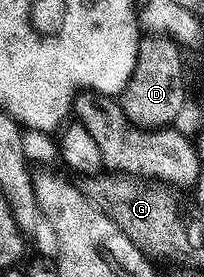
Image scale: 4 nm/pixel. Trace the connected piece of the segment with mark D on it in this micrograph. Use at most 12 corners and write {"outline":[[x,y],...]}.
{"outline":[[139,42],[121,94],[132,126],[175,123],[187,101],[181,46]]}

